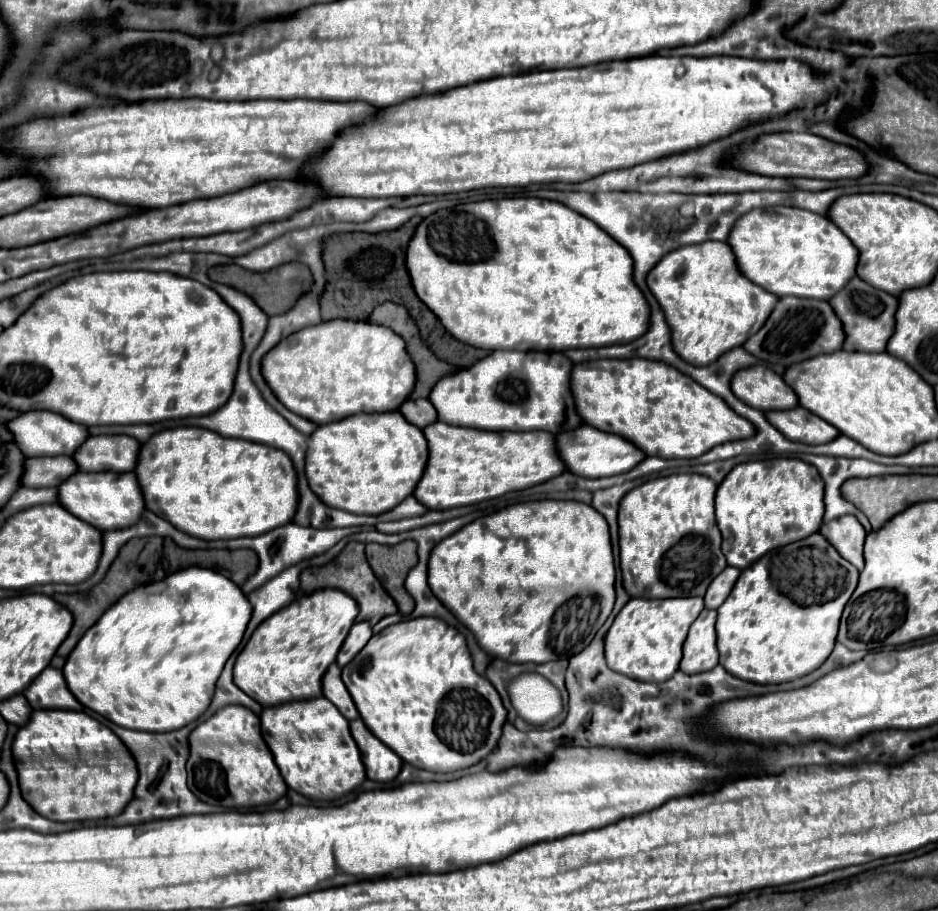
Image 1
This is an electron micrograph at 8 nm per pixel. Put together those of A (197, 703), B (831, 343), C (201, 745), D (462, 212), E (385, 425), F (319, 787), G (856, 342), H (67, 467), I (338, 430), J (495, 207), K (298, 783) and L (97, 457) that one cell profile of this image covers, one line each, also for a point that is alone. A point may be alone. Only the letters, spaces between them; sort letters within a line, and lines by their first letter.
A
B
C
D J
E I
F K
G
H
L

